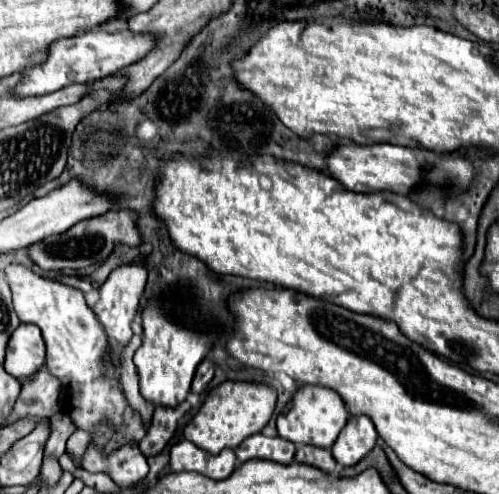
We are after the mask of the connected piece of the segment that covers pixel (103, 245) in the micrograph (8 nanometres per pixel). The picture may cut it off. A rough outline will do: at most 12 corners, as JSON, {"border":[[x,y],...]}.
{"border":[[110,209],[30,245],[44,271],[106,261],[140,245],[136,213]]}

